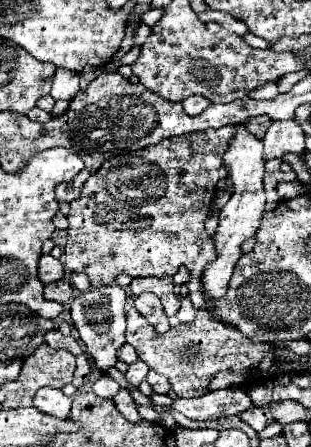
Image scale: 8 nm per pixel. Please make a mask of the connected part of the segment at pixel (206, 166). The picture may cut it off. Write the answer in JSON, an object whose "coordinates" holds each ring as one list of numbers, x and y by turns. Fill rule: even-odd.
{"coordinates":[[223,126,180,138,167,138,155,146,147,146,137,152,125,152,103,162,103,166,83,184,79,198,71,202,71,212,67,216,69,238,67,246,63,248,65,270,85,272,91,280,91,286,99,288,111,284,123,272,133,278,173,276,179,266,187,266,191,270,189,298,195,308,209,310,211,306,199,290,203,266,215,260,215,248,211,236,205,230,205,218,213,206,217,182,229,174,221,162,221,154,225,154,229,138,233,138,233,126]]}

